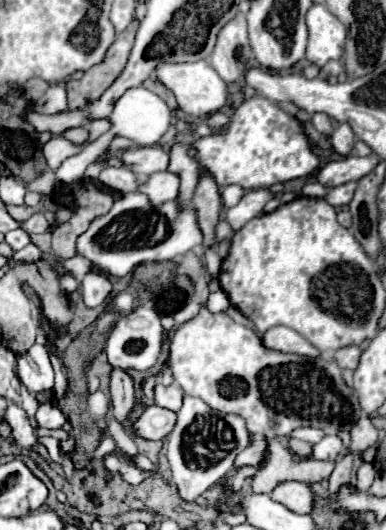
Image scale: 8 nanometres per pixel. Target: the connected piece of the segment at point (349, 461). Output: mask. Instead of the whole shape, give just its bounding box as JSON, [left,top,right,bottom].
[328,454,362,496]

